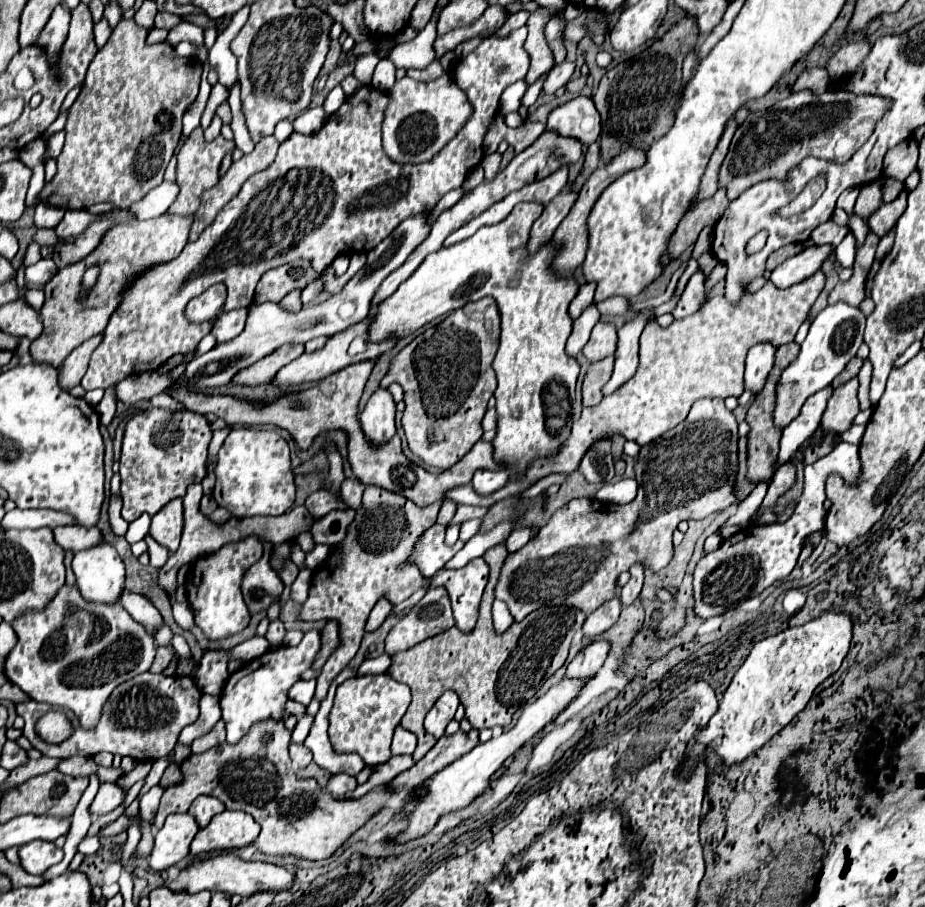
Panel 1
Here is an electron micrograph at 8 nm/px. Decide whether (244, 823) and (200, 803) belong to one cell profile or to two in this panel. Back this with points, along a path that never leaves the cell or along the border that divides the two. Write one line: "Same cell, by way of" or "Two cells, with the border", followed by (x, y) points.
Two cells, with the border (200, 828), (205, 828), (211, 822), (211, 819), (214, 819), (217, 815), (219, 815), (219, 813), (223, 813), (223, 811), (226, 810)

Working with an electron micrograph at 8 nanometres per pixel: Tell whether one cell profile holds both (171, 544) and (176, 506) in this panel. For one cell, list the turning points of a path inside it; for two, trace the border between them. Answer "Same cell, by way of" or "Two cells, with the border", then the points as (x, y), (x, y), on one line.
Same cell, by way of (170, 536)

